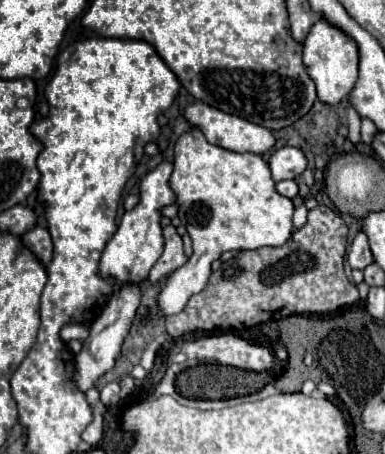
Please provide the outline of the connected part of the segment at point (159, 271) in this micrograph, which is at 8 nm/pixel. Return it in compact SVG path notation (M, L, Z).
M167 225L163 229L163 239L165 239L163 255L157 259L157 263L149 271L149 283L151 285L159 285L161 279L165 279L169 273L173 273L175 269L179 269L187 263L187 257L183 253L183 241L177 235L173 225Z

